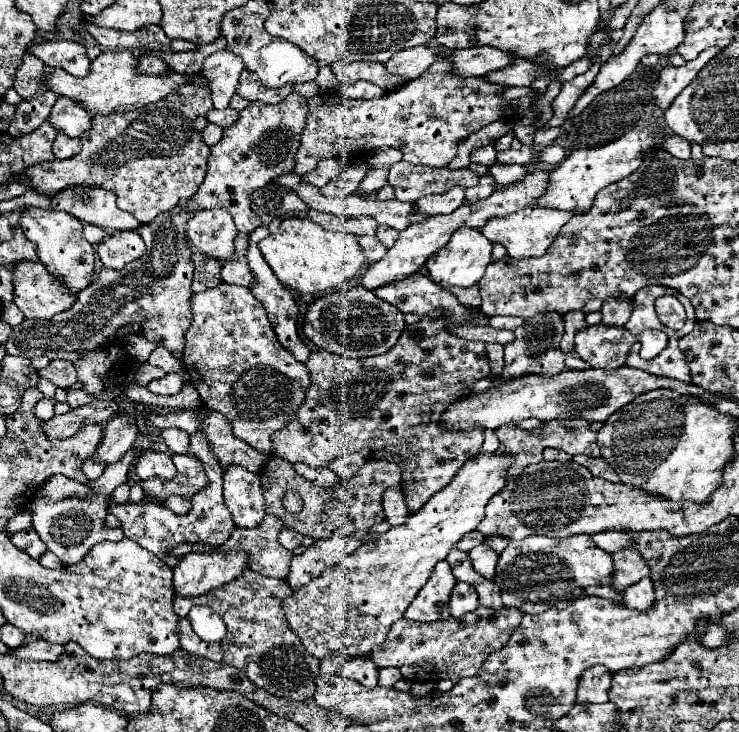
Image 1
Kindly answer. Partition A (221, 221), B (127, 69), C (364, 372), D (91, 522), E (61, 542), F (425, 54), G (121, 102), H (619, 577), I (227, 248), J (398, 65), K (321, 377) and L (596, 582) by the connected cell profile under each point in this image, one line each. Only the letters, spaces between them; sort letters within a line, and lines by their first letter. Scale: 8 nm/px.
A I
B G
C K
D E
F J
H
L

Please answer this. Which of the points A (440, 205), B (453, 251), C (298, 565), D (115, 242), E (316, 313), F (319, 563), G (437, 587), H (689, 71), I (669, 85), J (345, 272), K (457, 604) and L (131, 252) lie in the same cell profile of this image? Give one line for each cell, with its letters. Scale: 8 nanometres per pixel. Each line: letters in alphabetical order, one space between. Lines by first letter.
A
B
C F
D L
E
G
H I
J
K

